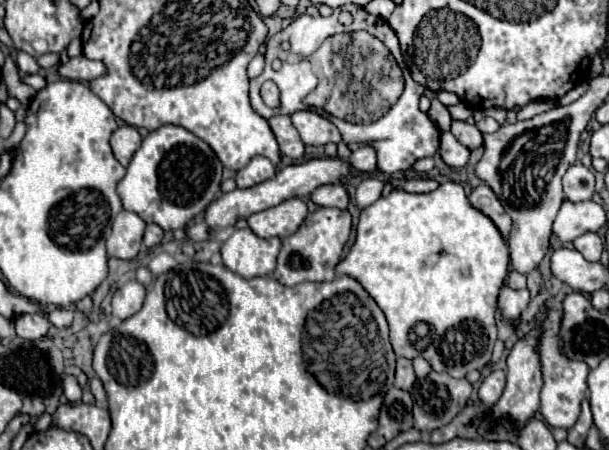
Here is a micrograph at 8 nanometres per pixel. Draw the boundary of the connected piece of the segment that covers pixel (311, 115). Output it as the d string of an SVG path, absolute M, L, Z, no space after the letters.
M302 110L302 112L292 114L292 124L298 130L304 144L324 146L326 142L338 144L342 140L338 128L334 128L334 124L328 118L312 110Z

